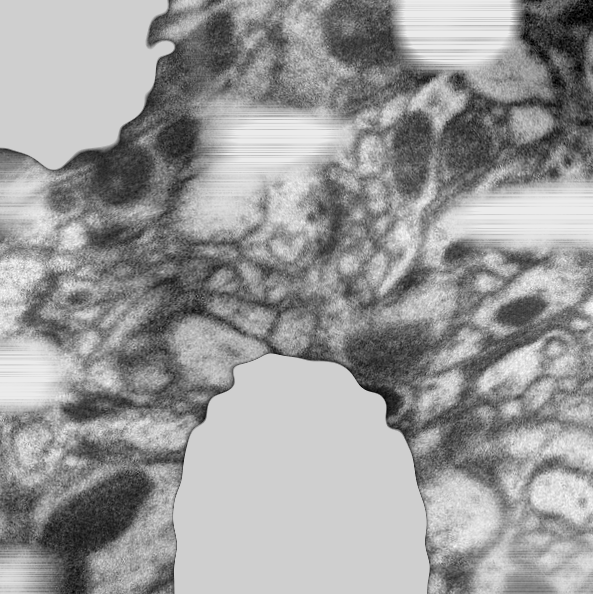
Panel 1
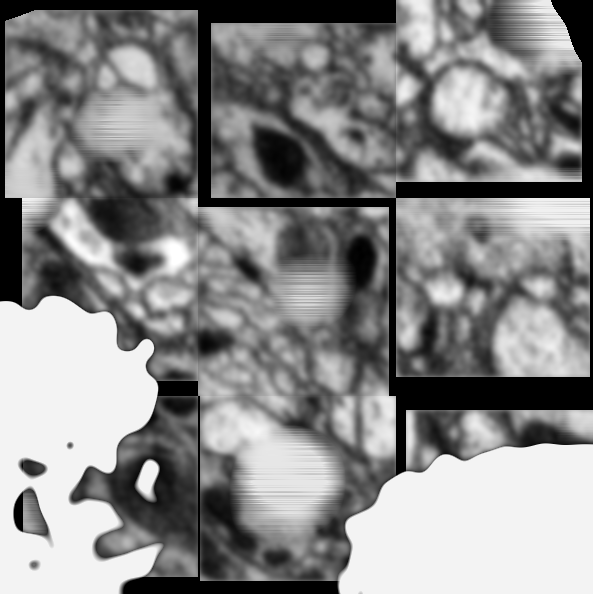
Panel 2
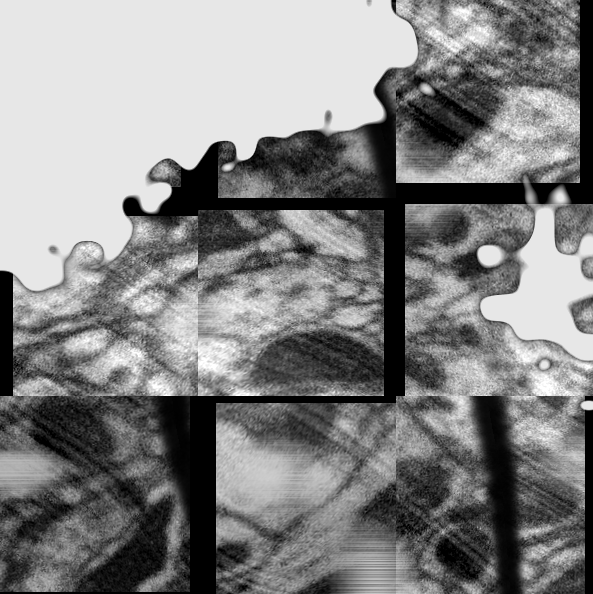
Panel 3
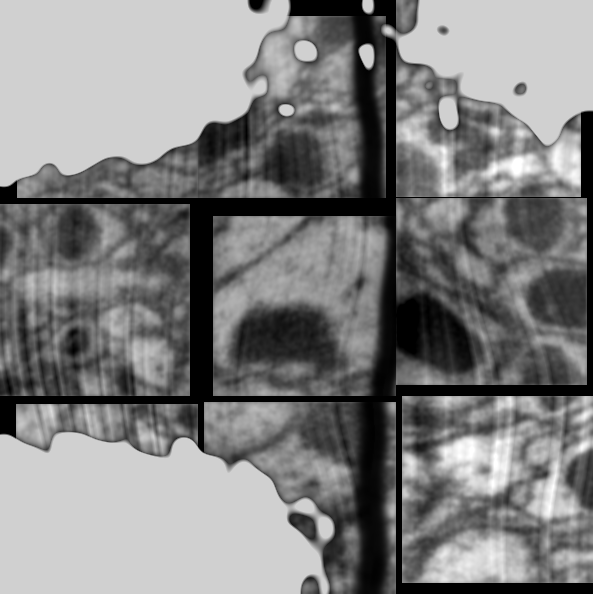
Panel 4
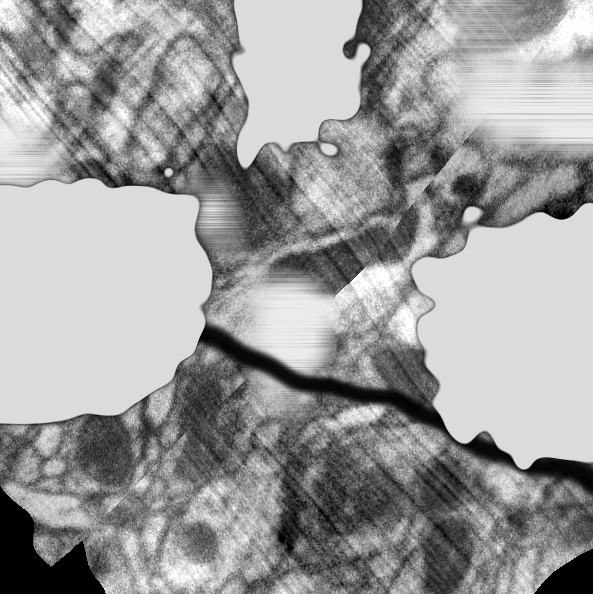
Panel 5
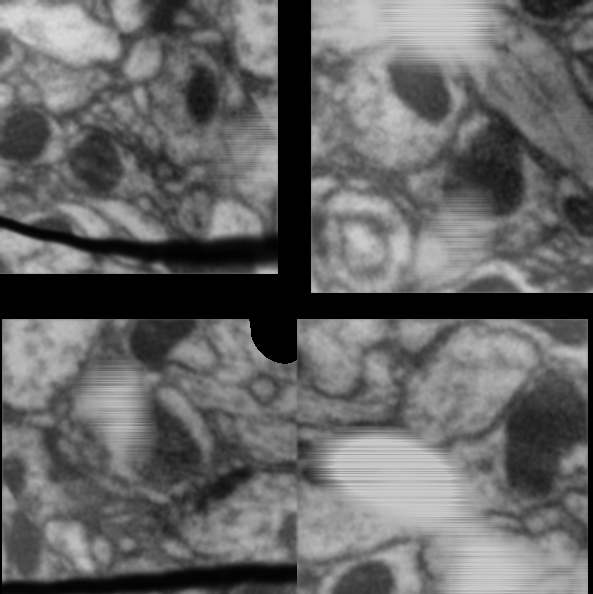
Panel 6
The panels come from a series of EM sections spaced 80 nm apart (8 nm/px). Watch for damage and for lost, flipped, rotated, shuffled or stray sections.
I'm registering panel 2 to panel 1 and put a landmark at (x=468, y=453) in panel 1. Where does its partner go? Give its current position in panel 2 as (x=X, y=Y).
(x=408, y=122)

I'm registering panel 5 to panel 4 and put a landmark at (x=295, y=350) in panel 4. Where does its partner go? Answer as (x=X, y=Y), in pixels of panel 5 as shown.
(x=328, y=261)

